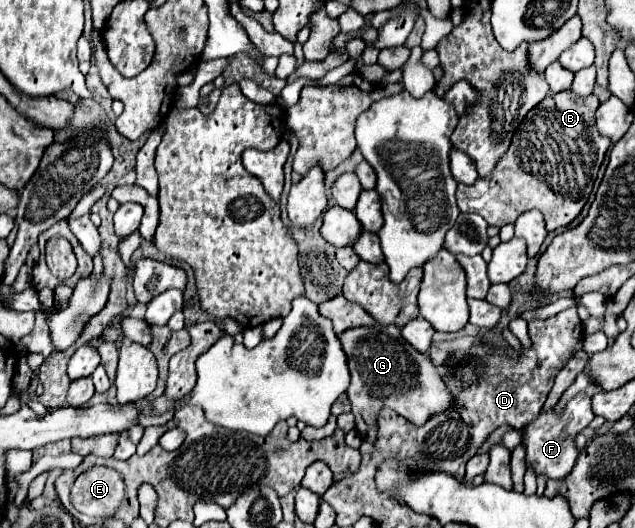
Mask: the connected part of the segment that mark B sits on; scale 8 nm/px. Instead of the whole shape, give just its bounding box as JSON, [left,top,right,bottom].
[457,91,611,231]

